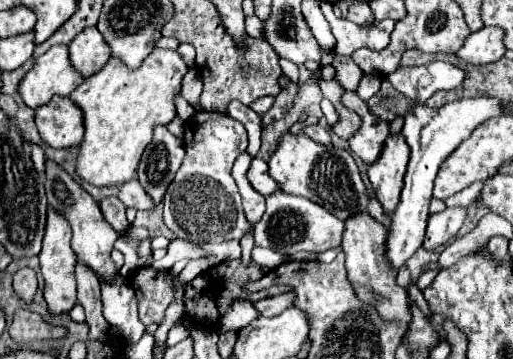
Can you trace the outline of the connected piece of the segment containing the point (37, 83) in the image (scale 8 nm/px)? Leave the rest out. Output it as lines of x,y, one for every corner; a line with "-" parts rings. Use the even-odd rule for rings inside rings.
54,45
36,59
34,67
20,81
18,93
28,107
38,109
54,95
68,97
82,81
84,79
68,59
68,47

